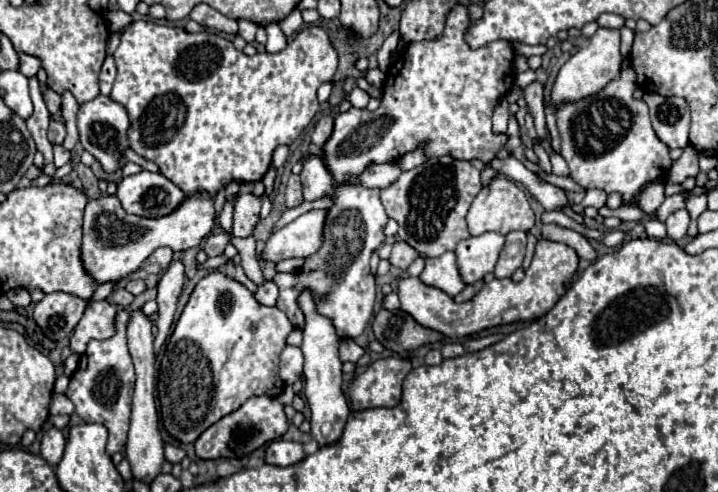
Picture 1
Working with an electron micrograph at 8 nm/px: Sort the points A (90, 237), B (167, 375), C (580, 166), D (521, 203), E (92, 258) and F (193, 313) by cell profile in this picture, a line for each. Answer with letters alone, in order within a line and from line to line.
A E
B F
C
D

